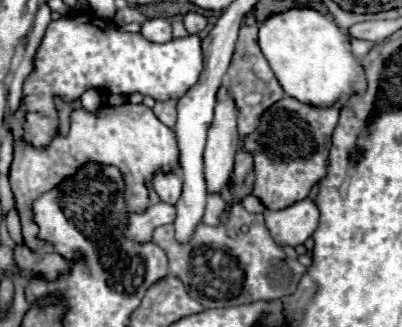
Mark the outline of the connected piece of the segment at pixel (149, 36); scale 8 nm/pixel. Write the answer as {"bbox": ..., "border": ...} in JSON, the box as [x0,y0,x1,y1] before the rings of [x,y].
{"bbox":[140,18,172,42],"border":[[[154,18],[154,20],[146,20],[142,24],[140,34],[148,40],[148,42],[168,42],[172,40],[172,28],[170,22],[164,18]]]}

